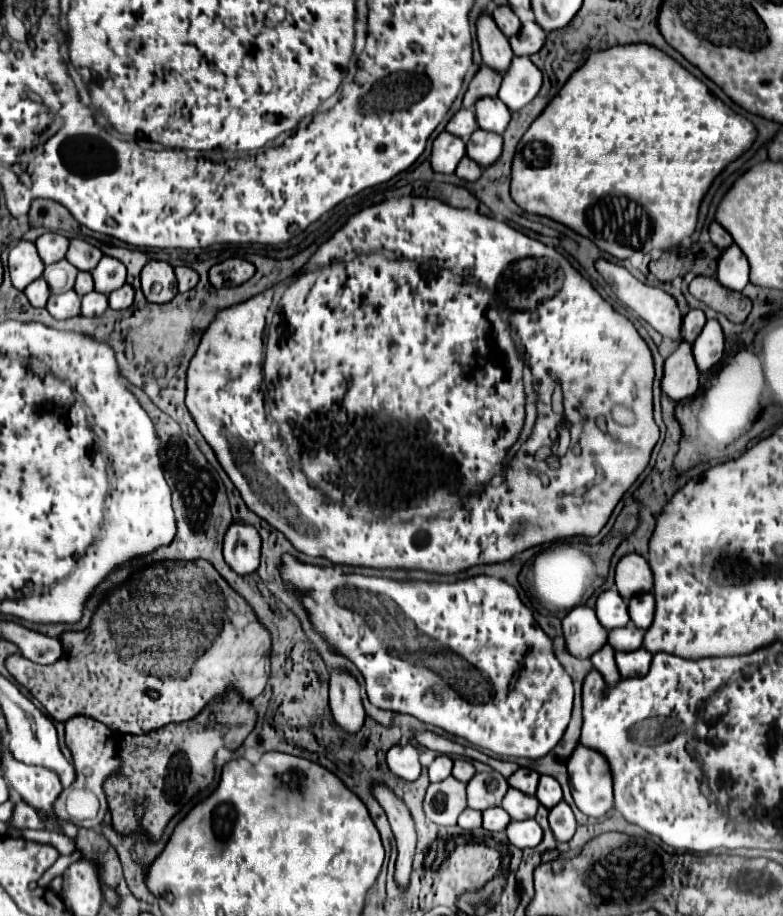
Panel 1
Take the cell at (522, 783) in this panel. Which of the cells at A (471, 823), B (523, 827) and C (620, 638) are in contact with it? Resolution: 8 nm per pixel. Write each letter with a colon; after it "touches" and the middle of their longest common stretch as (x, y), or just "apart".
A: apart
B: apart
C: apart

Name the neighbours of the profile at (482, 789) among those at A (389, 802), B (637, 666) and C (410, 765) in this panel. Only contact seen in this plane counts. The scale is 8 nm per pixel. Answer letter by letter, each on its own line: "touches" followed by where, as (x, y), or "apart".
A: apart
B: apart
C: apart

